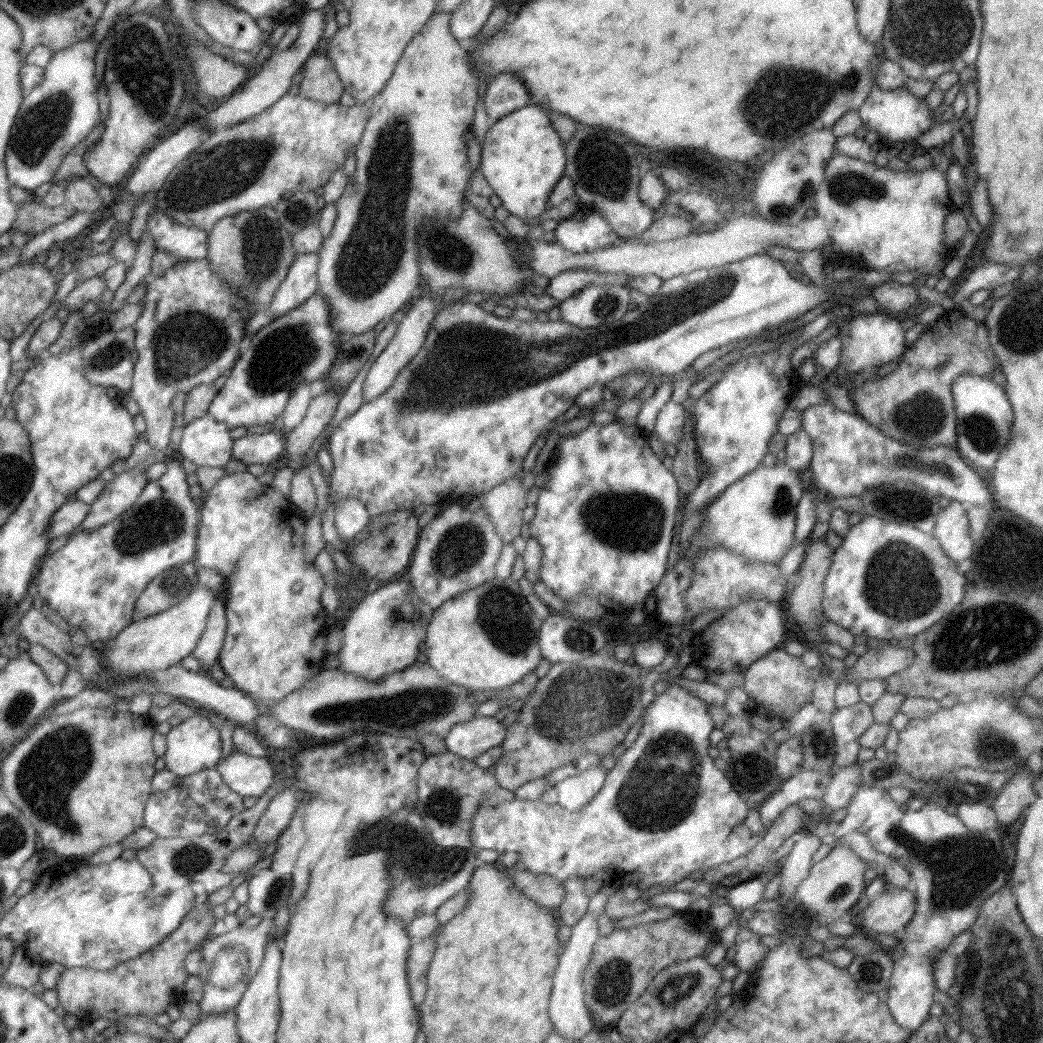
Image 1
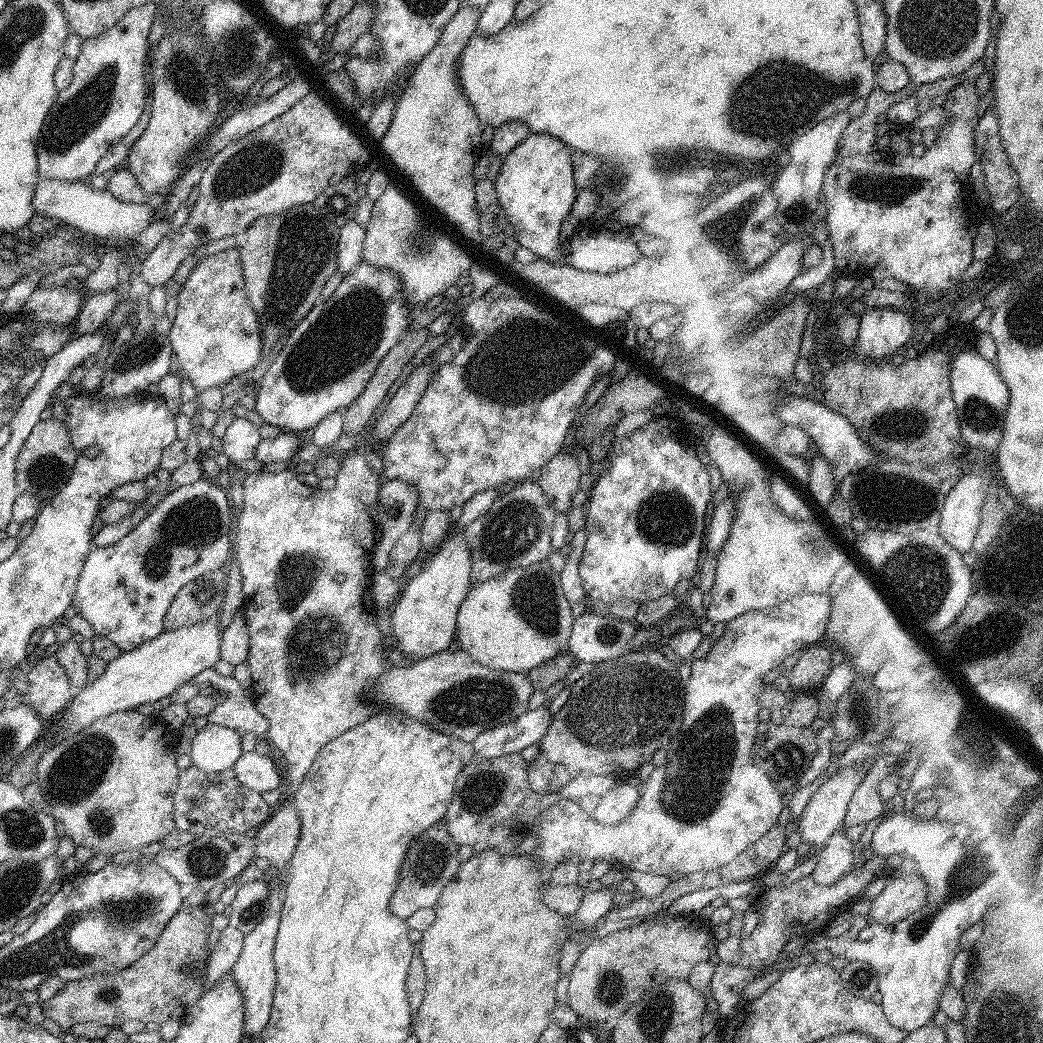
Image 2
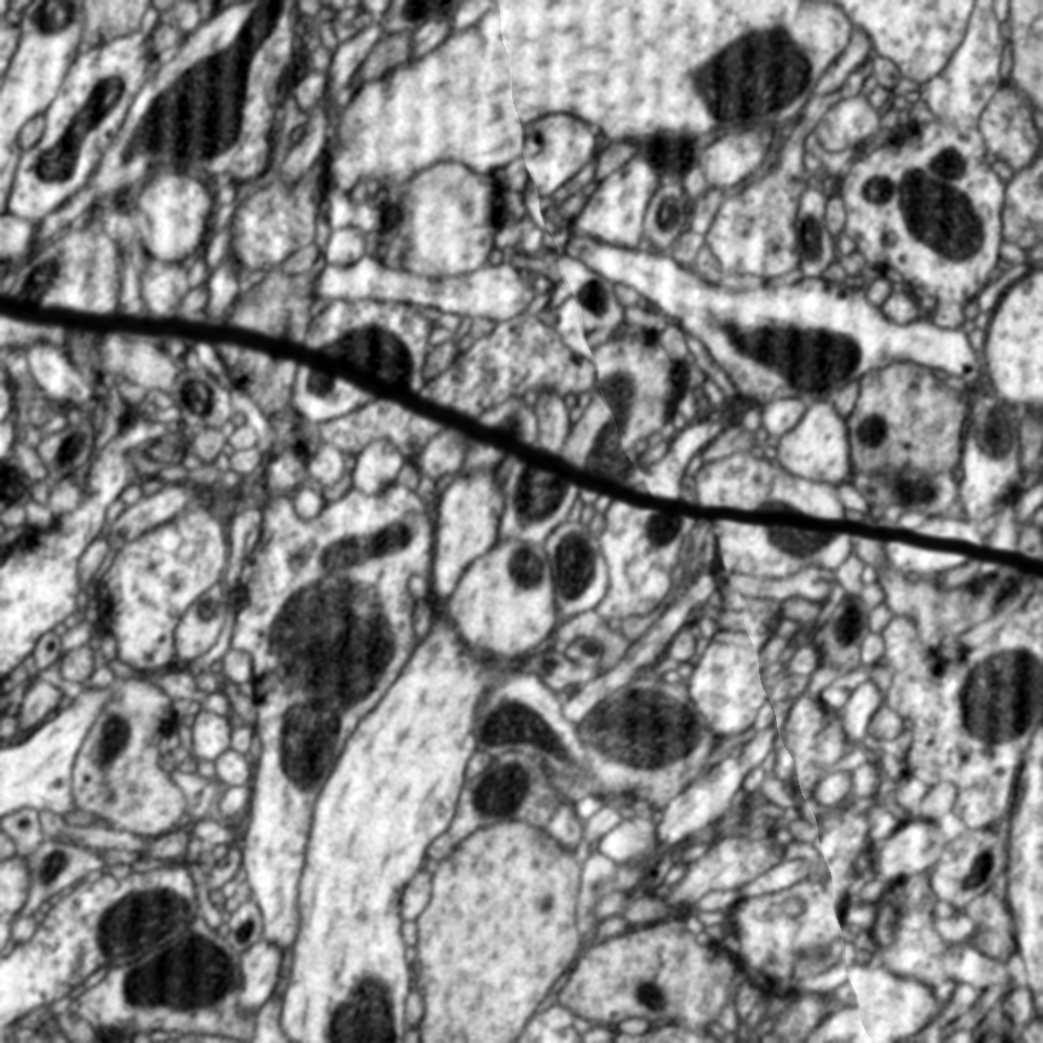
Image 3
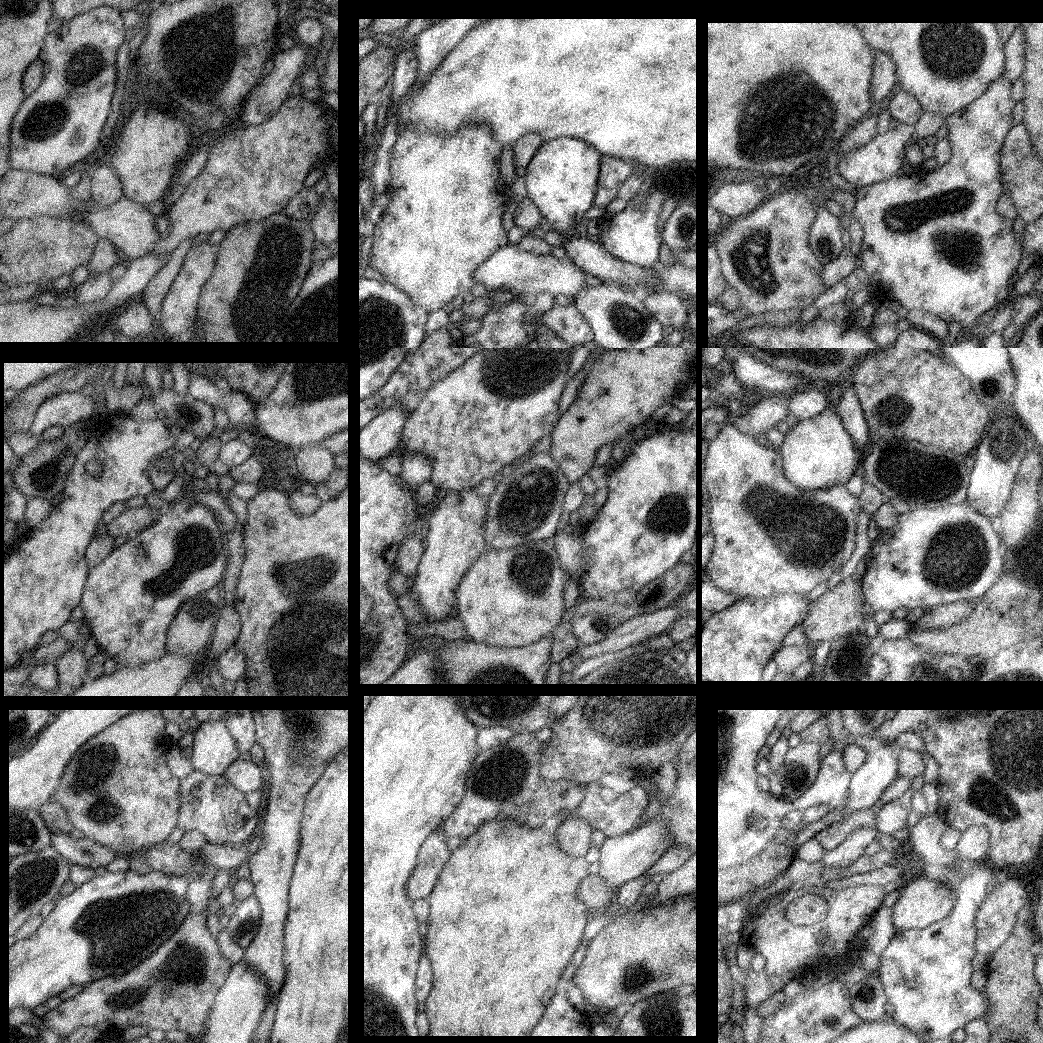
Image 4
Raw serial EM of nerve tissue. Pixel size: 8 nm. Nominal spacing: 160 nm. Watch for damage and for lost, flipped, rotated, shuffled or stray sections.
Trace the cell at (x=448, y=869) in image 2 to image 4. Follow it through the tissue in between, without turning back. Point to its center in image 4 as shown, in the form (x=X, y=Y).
(x=426, y=882)

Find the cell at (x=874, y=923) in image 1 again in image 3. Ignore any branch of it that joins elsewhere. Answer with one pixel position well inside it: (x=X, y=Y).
(x=916, y=845)

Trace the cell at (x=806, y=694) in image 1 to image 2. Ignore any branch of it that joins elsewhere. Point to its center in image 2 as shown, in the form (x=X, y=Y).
(x=811, y=672)

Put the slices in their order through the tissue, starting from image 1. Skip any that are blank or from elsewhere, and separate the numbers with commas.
1, 2, 4, 3

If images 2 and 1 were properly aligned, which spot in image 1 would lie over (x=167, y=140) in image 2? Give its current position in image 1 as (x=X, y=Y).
(x=131, y=148)

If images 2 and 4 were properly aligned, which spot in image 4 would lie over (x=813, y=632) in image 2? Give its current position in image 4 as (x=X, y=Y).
(x=801, y=623)

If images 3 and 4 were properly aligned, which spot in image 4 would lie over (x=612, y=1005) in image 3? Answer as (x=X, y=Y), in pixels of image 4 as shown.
(x=620, y=986)

